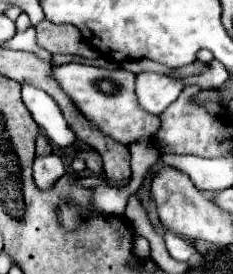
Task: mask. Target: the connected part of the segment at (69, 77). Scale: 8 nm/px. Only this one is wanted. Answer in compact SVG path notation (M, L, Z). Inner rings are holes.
M64 64L64 66L54 66L52 76L58 80L62 90L76 102L82 114L114 140L122 144L132 144L140 138L152 138L158 132L160 118L154 114L148 114L138 104L138 98L134 92L136 76L132 72L122 68L108 70L108 68L96 68L86 64Z

